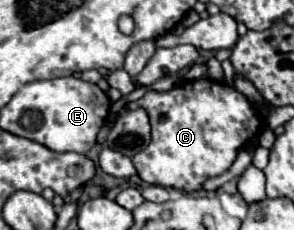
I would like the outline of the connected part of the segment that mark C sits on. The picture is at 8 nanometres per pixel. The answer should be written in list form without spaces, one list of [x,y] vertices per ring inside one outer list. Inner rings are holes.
[[[189,80],[183,84],[177,84],[175,88],[171,88],[167,92],[147,90],[139,100],[129,102],[125,106],[125,110],[137,110],[139,106],[143,106],[143,110],[147,110],[147,114],[149,114],[151,142],[147,144],[145,150],[141,150],[139,154],[133,156],[137,174],[147,184],[157,184],[157,186],[173,188],[173,190],[181,190],[181,192],[199,192],[203,188],[205,180],[225,174],[231,168],[231,164],[235,162],[237,152],[243,148],[243,144],[257,138],[265,128],[265,120],[257,114],[253,104],[241,92],[233,90],[231,86],[227,86],[223,82],[215,82],[215,80]],[[161,114],[167,116],[163,126],[159,122]]]

